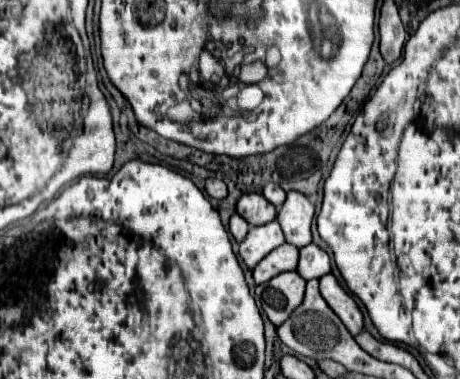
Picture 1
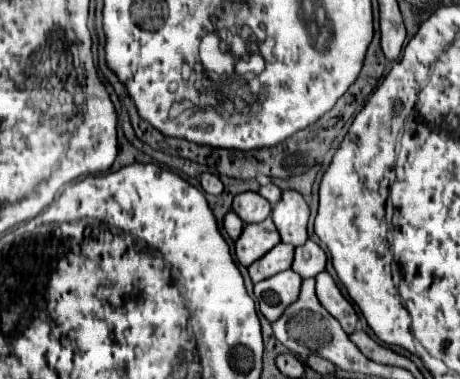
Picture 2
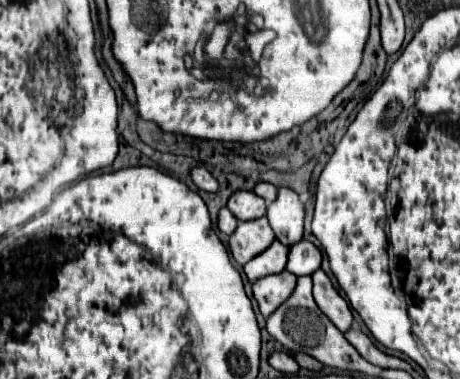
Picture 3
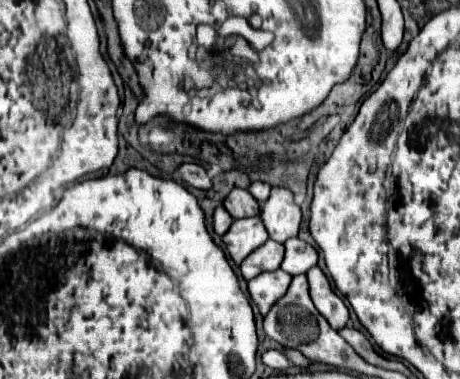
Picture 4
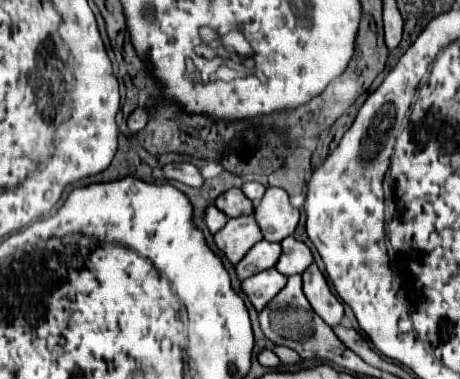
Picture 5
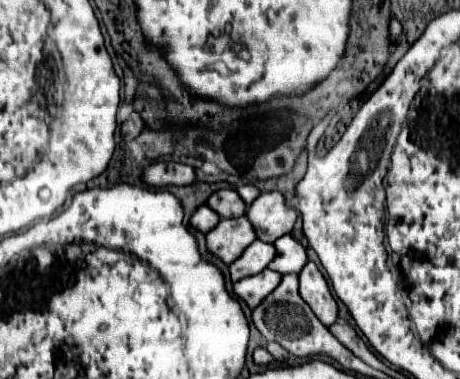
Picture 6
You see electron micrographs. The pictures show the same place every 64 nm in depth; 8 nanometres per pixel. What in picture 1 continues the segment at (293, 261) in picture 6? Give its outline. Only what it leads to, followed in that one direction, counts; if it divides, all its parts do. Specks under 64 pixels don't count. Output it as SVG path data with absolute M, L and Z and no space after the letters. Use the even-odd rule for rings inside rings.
M308 244L300 250L298 272L300 272L300 276L304 276L304 280L322 278L332 272L330 256L322 248L318 248L316 244Z

